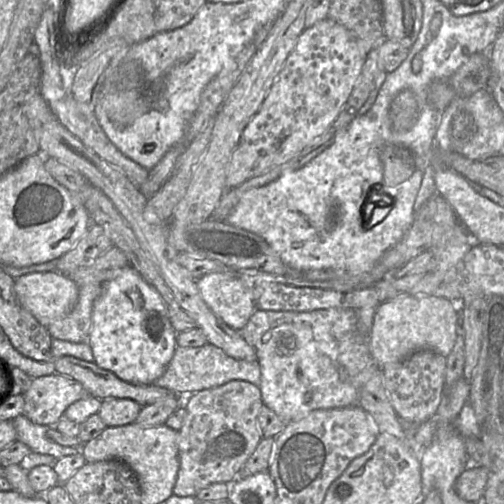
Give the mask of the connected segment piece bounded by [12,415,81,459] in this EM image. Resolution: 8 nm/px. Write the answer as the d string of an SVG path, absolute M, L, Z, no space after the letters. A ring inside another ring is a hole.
M22 415L14 418L12 422L16 429L17 441L20 441L25 445L27 445L32 452L50 455L56 459L62 458L64 456L72 456L80 453L81 447L64 446L55 443L53 441L50 441L46 436L46 432L48 429L47 426L35 424Z

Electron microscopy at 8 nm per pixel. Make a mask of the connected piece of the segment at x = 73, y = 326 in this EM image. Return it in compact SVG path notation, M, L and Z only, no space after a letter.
M101 284L79 287L78 299L71 311L47 327L51 337L73 343L86 341L91 329L92 307L102 289Z

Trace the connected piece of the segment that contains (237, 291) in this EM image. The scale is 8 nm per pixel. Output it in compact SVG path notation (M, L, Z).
M213 272L196 283L206 305L234 330L240 331L257 309L251 292L237 276Z

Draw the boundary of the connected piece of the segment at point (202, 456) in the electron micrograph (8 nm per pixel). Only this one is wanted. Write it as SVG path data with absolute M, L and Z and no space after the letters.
M233 380L184 397L180 407L184 407L186 415L177 431L180 465L173 494L195 496L210 484L231 485L236 481L240 469L263 439L258 423L262 406L260 388L241 380Z

